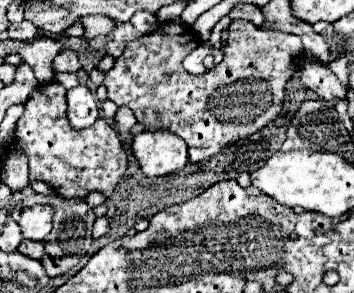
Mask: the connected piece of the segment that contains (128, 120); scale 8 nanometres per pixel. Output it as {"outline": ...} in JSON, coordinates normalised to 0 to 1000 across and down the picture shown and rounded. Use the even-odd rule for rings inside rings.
{"outline":[[[336,369],[331,396],[325,396],[325,437],[342,451],[342,464],[347,464],[364,491],[370,491],[370,457],[364,457],[364,444],[370,444],[376,423],[387,423],[387,410],[381,410],[370,369]]]}

